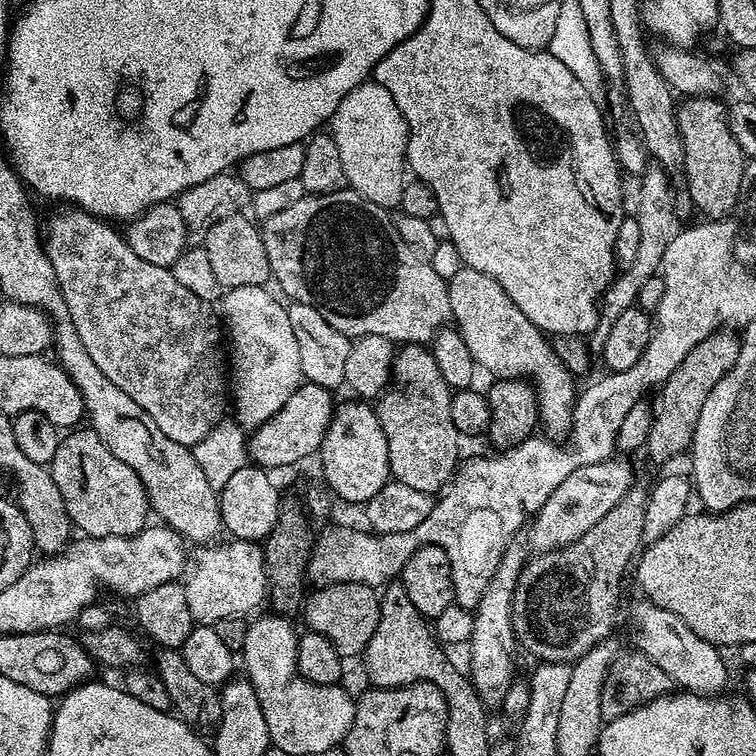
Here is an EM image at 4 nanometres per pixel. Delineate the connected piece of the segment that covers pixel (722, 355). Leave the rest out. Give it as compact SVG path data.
M716 331L694 346L683 358L682 364L659 386L656 402L650 406L652 425L646 445L650 463L664 464L674 459L679 452L687 453L691 449L694 426L698 422L698 414L702 414L702 405L710 390L714 390L714 386L718 386L720 379L732 369L734 362L738 362L739 353L740 336L735 331Z

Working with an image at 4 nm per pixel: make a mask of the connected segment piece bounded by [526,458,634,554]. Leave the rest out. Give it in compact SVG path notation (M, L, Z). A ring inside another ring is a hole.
M609 458L606 460L594 462L593 465L586 465L582 466L581 469L578 469L574 471L552 494L550 494L550 498L546 499L545 504L537 510L537 512L534 515L534 519L531 521L532 529L527 529L526 532L526 540L527 543L530 545L531 551L533 553L539 554L542 552L553 552L556 548L564 548L567 544L573 544L578 538L582 538L582 534L586 534L586 530L590 530L594 526L598 526L598 522L602 522L602 518L606 518L606 514L610 514L610 510L614 510L614 506L618 506L618 502L622 502L622 498L624 495L627 494L627 492L630 490L630 486L634 482L634 476L632 476L632 466L631 464L626 461L629 459L626 458L620 458L624 460L616 460L617 458Z

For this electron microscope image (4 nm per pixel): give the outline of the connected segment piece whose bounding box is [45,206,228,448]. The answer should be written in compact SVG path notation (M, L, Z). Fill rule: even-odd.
M74 206L65 209L51 220L49 228L47 225L45 252L54 266L55 277L58 278L63 301L66 302L67 312L70 314L78 338L82 341L82 346L86 347L87 354L93 359L98 370L106 375L114 386L125 391L134 402L138 403L138 406L141 406L142 410L146 410L150 414L150 418L154 419L162 434L180 445L194 447L223 419L224 408L226 406L227 409L228 406L228 358L224 347L222 322L215 307L211 303L204 302L179 283L171 269L156 266L135 254L134 250L130 249L127 239L121 233L119 235L111 223L104 221L101 217L90 215L84 209Z

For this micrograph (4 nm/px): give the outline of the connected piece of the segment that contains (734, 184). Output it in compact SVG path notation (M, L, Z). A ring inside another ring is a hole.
M690 96L676 109L677 128L684 143L685 164L683 179L688 179L686 189L690 192L696 212L704 218L731 217L737 211L743 186L746 157L730 134L728 114L723 99L715 96Z

